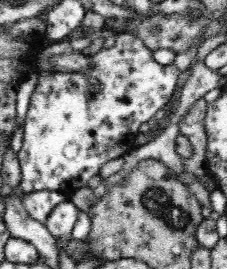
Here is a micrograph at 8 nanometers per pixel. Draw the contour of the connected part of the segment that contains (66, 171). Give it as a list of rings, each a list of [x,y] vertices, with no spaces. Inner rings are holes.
[[[130,33],[116,35],[116,43],[112,47],[102,48],[94,56],[90,56],[87,66],[89,66],[88,69],[83,69],[79,72],[39,72],[38,81],[30,96],[29,107],[22,125],[24,129],[22,146],[17,153],[21,168],[21,189],[23,192],[56,191],[70,198],[72,194],[75,195],[80,190],[87,189],[87,182],[91,176],[99,174],[105,162],[112,160],[112,158],[126,155],[134,148],[134,139],[138,135],[138,130],[142,124],[146,124],[149,120],[152,120],[154,115],[158,114],[169,103],[170,97],[178,84],[178,75],[181,74],[174,64],[170,64],[169,66],[158,64],[153,58],[153,51],[144,44],[144,41]]]

